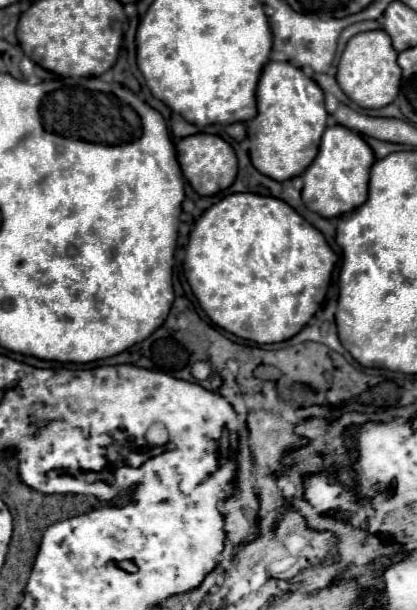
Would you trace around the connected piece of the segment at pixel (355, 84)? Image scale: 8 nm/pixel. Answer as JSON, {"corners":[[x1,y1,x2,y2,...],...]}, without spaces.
{"corners":[[383,30,361,32,355,34,339,60,337,66,337,82,341,90,359,106,363,108,383,108,391,104,399,92,401,82,401,68,397,64,397,52,391,46,391,38]]}

